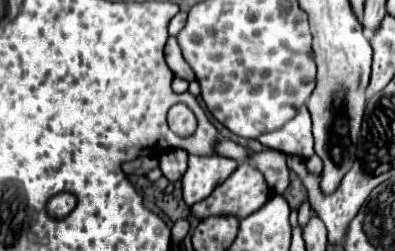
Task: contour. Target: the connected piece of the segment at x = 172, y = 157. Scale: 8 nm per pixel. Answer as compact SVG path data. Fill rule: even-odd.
M184 148L168 150L160 156L160 170L170 182L176 182L186 172L186 160L188 160L188 152Z

